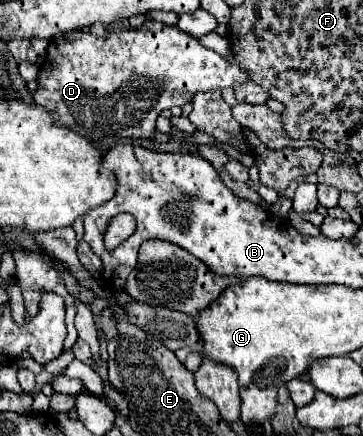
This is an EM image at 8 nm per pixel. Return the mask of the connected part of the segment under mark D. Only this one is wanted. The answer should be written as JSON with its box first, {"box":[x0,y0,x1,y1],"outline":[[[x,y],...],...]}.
{"box":[34,20,250,138],"outline":[[[146,20],[138,30],[124,28],[120,34],[112,32],[106,38],[96,38],[82,30],[52,38],[48,56],[38,74],[38,90],[34,92],[34,102],[44,106],[48,112],[58,114],[56,122],[60,126],[80,132],[84,138],[152,138],[160,112],[170,110],[172,106],[188,104],[200,90],[206,92],[234,88],[246,82],[250,82],[250,76],[240,68],[240,62],[226,60],[214,50],[202,46],[200,40],[188,32],[182,32],[178,26]]]}

